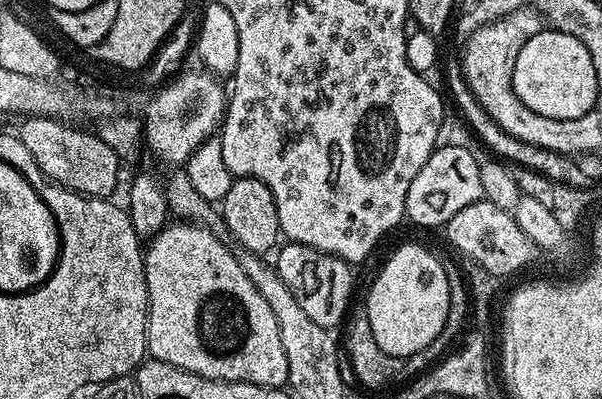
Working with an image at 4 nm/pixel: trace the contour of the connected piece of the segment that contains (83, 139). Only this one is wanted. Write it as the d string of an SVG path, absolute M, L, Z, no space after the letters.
M27 117L21 124L18 129L20 141L33 155L45 177L85 196L105 199L113 195L122 162L93 131L80 130L81 127L55 117Z

